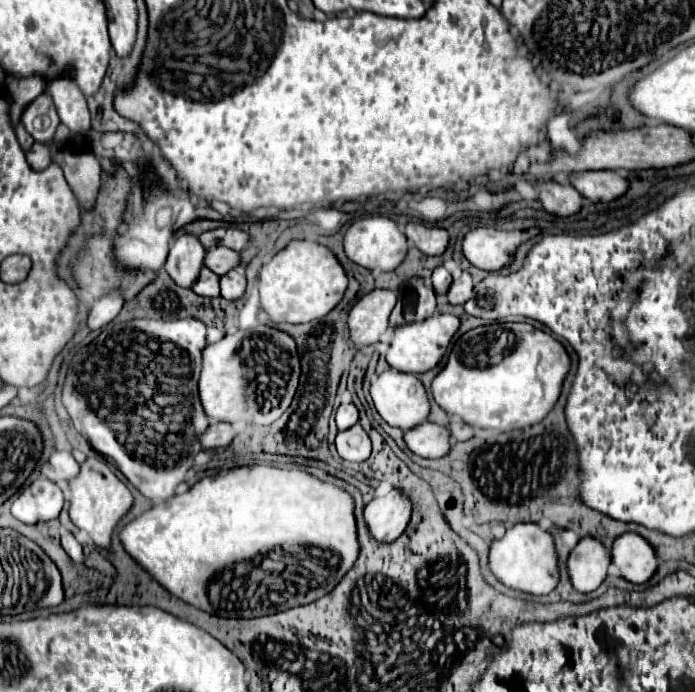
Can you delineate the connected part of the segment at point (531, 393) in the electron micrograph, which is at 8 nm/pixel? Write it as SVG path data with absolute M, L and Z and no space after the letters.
M507 323L507 325L483 325L463 333L451 347L445 367L431 381L431 395L435 403L451 417L463 419L467 425L477 429L523 429L539 423L547 411L555 405L561 383L569 371L569 355L563 345L551 335L533 329L529 323Z

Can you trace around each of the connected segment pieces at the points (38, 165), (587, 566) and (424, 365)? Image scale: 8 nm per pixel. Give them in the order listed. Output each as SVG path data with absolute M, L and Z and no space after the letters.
M35 143L31 151L27 153L27 161L33 169L45 169L47 167L47 145Z
M581 539L567 559L567 571L573 589L577 593L595 591L603 583L609 563L609 551L601 543L595 543L595 539Z
M437 313L425 321L413 321L413 323L399 325L393 331L393 339L391 339L385 359L393 369L403 371L403 373L417 375L417 373L429 371L441 361L441 357L457 329L459 329L459 319L455 315L447 315L447 313Z

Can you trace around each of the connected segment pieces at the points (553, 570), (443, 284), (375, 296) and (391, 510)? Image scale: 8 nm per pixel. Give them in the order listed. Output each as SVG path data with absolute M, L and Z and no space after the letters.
M517 523L501 539L491 541L489 545L489 569L499 583L511 587L515 591L531 593L531 595L547 595L555 589L559 581L557 569L557 553L553 545L553 537L547 531L541 531L531 523Z
M437 267L433 271L433 287L435 287L435 293L445 293L449 285L451 285L451 273L445 267Z
M373 289L361 297L349 311L349 339L355 349L377 343L389 327L389 315L395 307L397 293L385 289Z
M393 489L385 497L373 499L363 515L371 537L381 543L391 543L405 531L411 517L411 503L401 491Z

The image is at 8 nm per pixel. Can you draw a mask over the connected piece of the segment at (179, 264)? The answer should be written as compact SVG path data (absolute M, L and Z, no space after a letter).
M185 233L171 247L165 269L175 279L175 283L179 283L181 287L191 287L191 283L195 283L195 277L199 275L199 269L203 267L203 255L205 247L201 245L201 241L193 233Z

